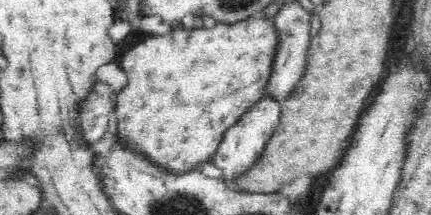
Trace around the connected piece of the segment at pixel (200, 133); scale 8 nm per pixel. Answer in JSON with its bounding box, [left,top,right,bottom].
[116,16,281,173]

